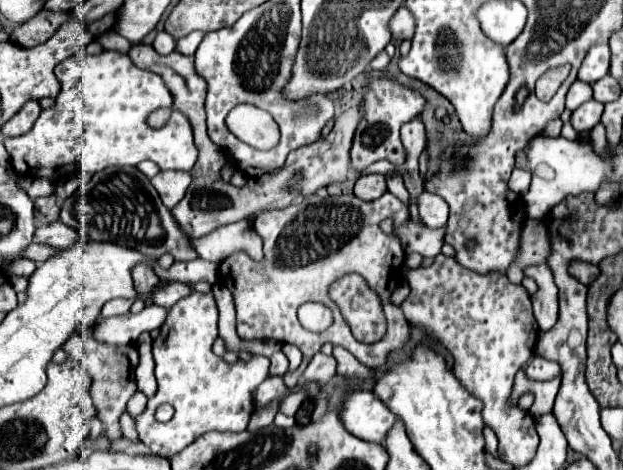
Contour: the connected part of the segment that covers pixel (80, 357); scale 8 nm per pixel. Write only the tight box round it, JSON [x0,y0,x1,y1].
[69,331,139,441]

